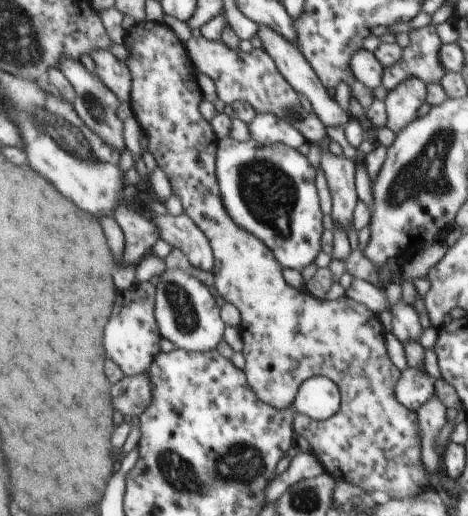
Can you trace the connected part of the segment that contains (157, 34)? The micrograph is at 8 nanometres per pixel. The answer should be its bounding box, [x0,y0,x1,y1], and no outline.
[123,22,433,499]

